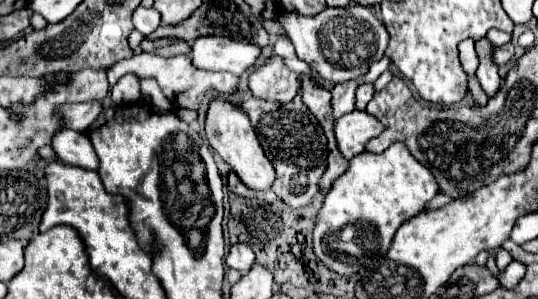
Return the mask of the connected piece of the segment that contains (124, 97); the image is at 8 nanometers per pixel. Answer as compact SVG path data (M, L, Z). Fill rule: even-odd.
M124 74L112 88L112 100L116 104L136 102L140 98L140 78L136 74Z

